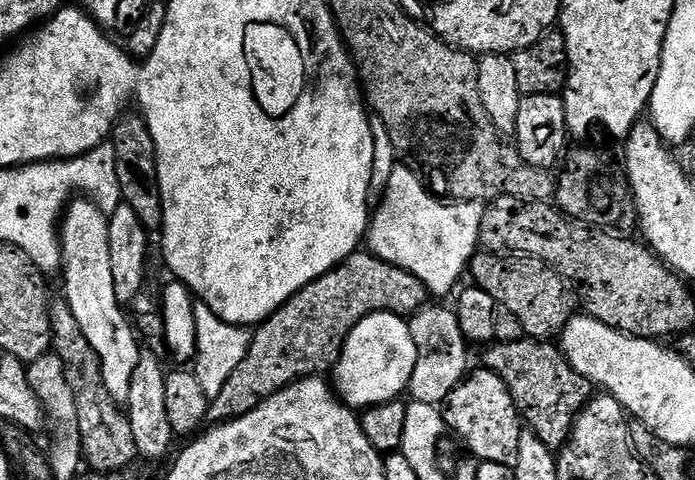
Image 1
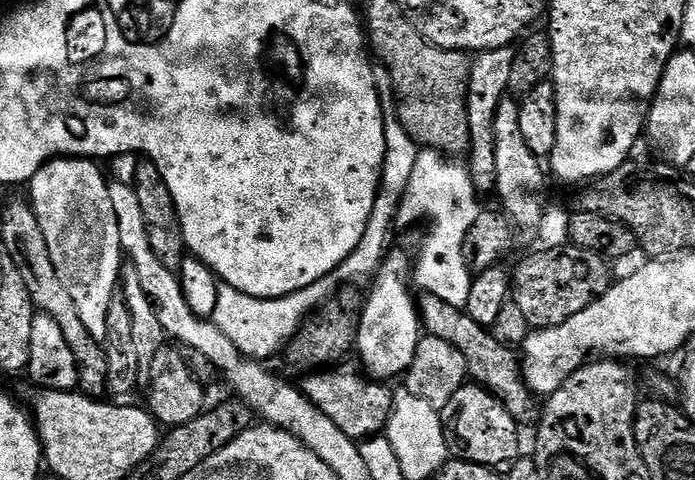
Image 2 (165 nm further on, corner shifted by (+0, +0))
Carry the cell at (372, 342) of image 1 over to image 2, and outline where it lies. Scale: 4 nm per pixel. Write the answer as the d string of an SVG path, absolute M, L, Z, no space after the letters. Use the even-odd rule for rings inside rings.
M389 251L384 263L374 277L376 285L364 304L364 312L358 316L355 351L360 351L360 360L364 363L363 371L369 377L381 382L391 381L391 376L403 377L414 362L418 342L422 338L422 317L417 301L408 293L410 277L414 272L414 260L404 252Z

